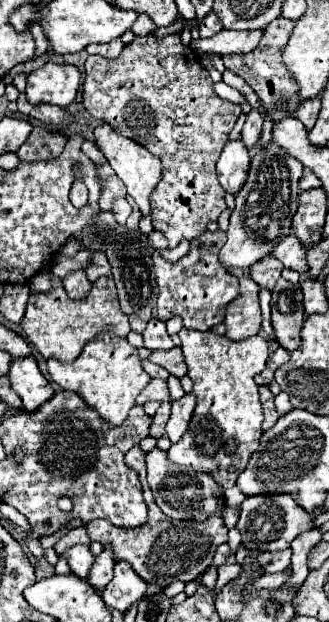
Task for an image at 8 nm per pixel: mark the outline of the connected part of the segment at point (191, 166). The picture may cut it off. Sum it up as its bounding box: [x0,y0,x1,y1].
[82,34,242,248]

